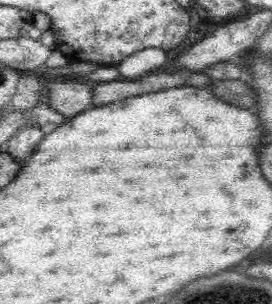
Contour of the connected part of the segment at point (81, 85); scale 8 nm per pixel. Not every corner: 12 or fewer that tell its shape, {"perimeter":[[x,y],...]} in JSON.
{"perimeter":[[84,82],[48,85],[48,104],[75,117],[92,105],[92,86]]}

